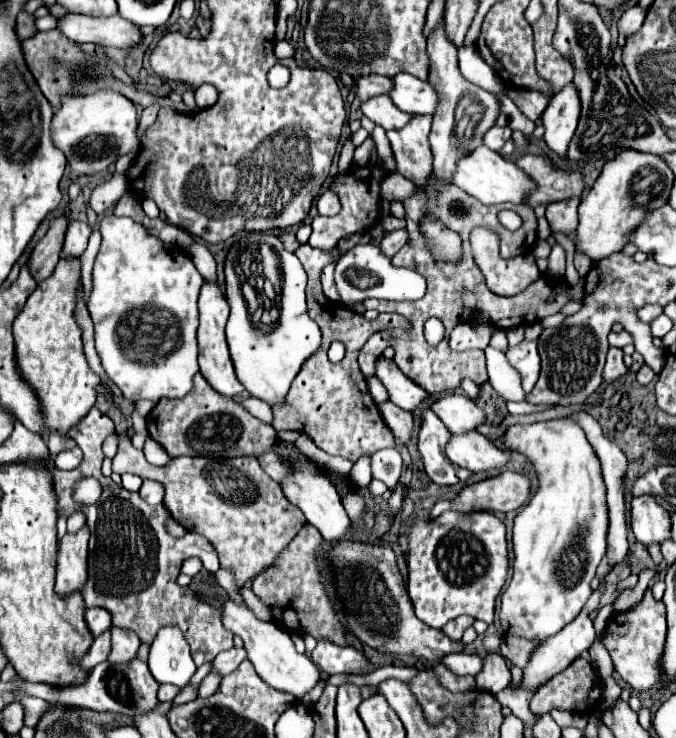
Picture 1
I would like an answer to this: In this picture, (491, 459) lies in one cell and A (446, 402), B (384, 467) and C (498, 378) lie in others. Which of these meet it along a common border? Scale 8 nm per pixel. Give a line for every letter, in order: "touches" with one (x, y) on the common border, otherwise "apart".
A: touches (464, 432)
B: apart
C: apart

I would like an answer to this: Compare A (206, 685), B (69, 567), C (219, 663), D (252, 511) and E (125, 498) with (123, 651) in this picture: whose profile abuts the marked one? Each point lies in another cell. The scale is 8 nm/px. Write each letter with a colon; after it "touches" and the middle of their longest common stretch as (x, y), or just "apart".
A: apart
B: apart
C: apart
D: apart
E: touches (130, 630)

